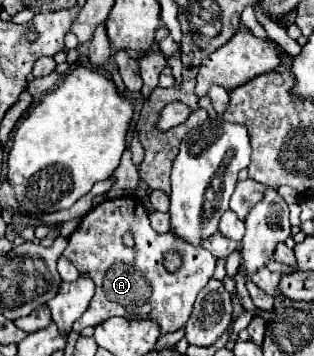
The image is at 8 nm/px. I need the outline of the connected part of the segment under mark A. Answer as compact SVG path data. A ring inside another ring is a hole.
M137 197L107 199L93 207L79 223L77 231L69 237L69 245L63 255L85 275L95 281L95 295L89 309L73 323L73 331L95 327L109 317L127 319L155 319L161 327L161 335L179 331L185 327L195 297L201 287L211 279L217 259L203 247L191 245L185 239L177 239L173 233L159 235L149 223L149 213ZM131 231L135 237L133 247L125 247L121 237ZM169 249L183 253L183 269L169 273L163 267L163 255Z

